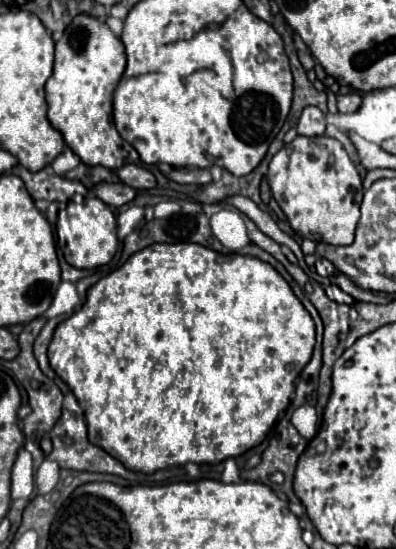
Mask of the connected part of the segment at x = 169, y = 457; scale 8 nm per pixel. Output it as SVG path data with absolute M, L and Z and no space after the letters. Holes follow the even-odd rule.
M180 242L180 244L152 244L130 256L130 260L122 268L98 280L88 290L88 298L84 306L78 312L74 312L68 320L58 324L54 338L48 346L48 360L52 370L70 386L78 404L82 406L88 424L90 442L112 454L128 470L150 474L166 466L178 466L188 462L194 464L222 462L226 458L242 456L250 448L258 446L266 438L274 422L278 420L280 412L288 408L294 392L294 380L302 372L302 368L310 362L312 348L314 348L314 322L310 314L306 312L302 302L294 296L288 282L268 262L242 254L222 256L206 246ZM290 362L294 362L294 366L288 370L286 366Z

